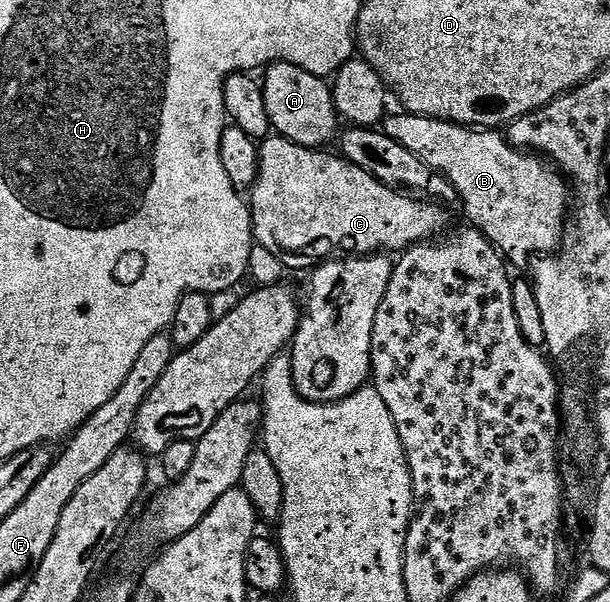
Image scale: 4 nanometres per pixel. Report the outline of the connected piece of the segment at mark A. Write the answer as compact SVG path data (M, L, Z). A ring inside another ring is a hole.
M273 62L264 69L263 75L265 112L276 135L304 148L316 149L328 145L325 143L338 135L337 104L332 90L321 81L324 79L318 73L303 70L299 64Z

